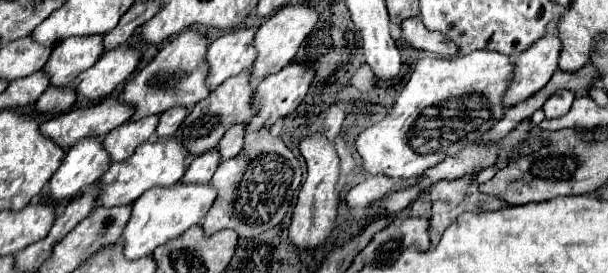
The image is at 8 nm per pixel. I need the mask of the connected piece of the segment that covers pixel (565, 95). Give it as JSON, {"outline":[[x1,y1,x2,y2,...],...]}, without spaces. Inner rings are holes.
{"outline":[[560,90,560,92,552,94,546,100,546,104,544,104,546,118,560,118,560,116,564,116,570,110,574,98,576,98,576,94,572,90]]}

